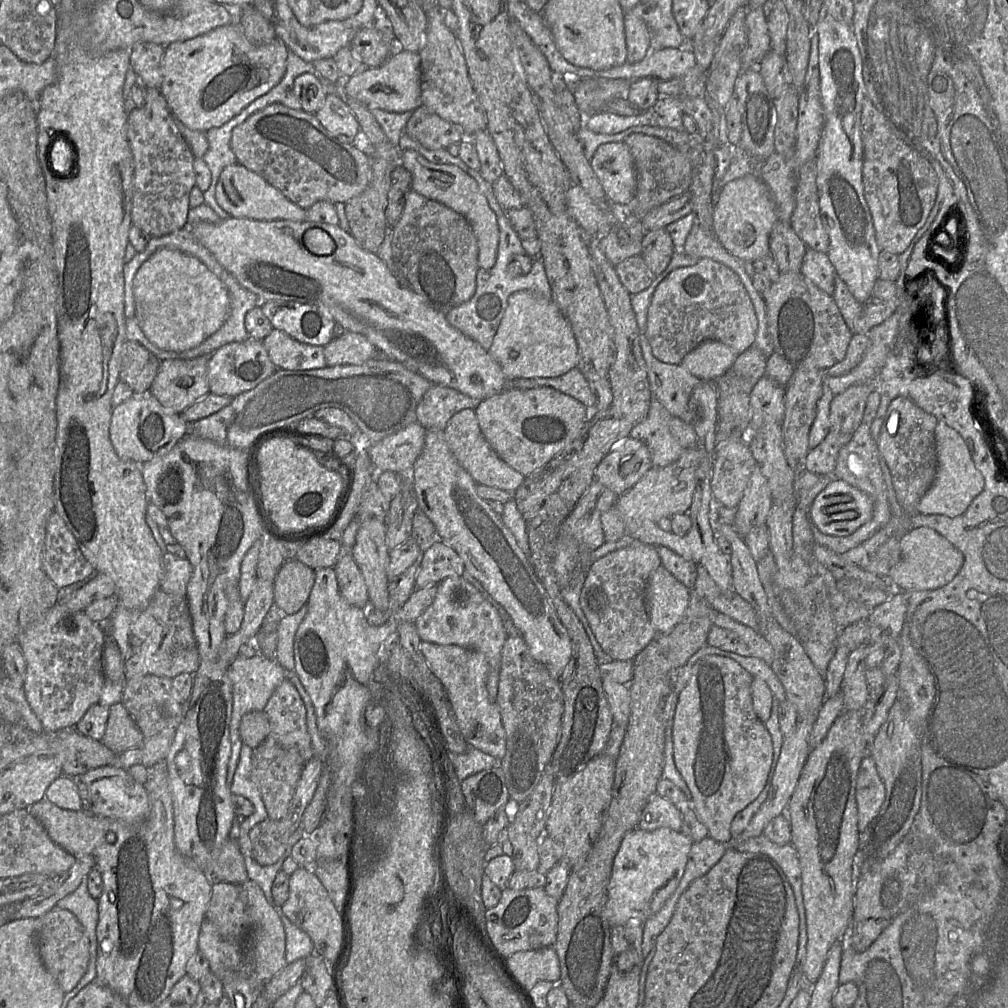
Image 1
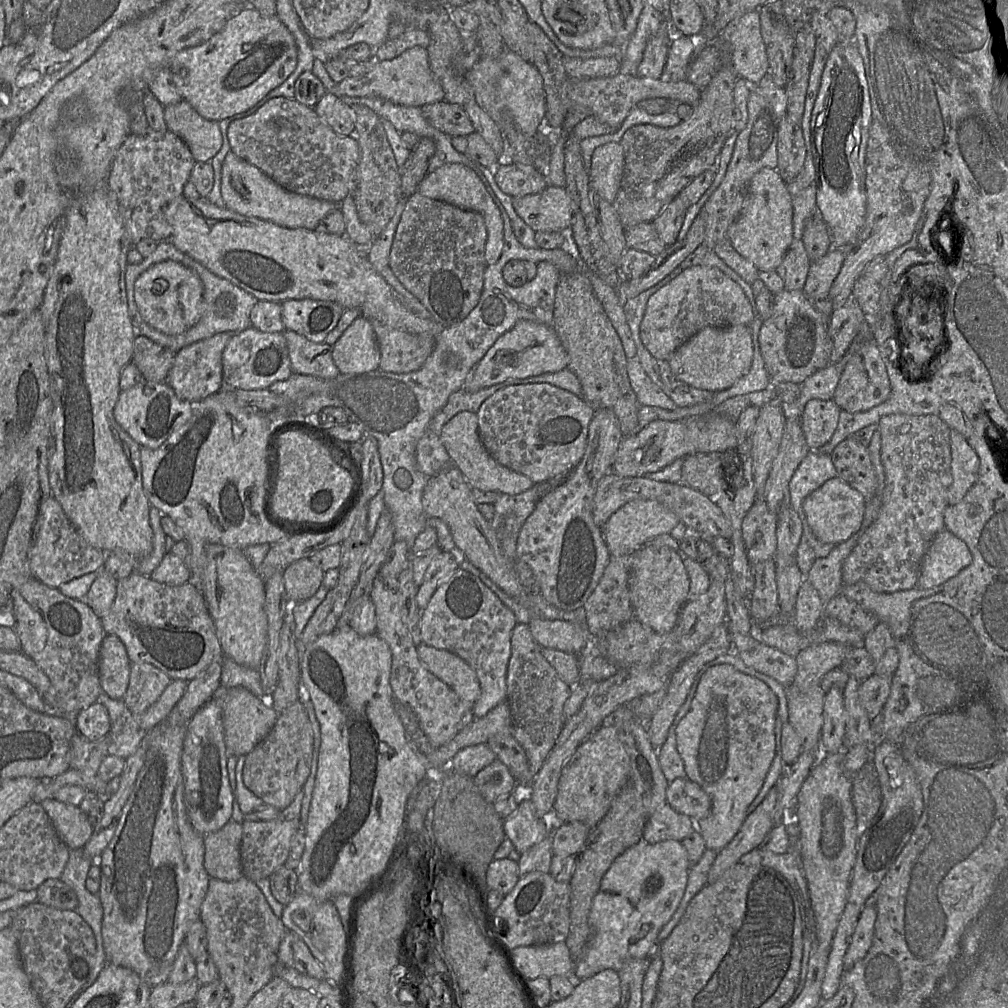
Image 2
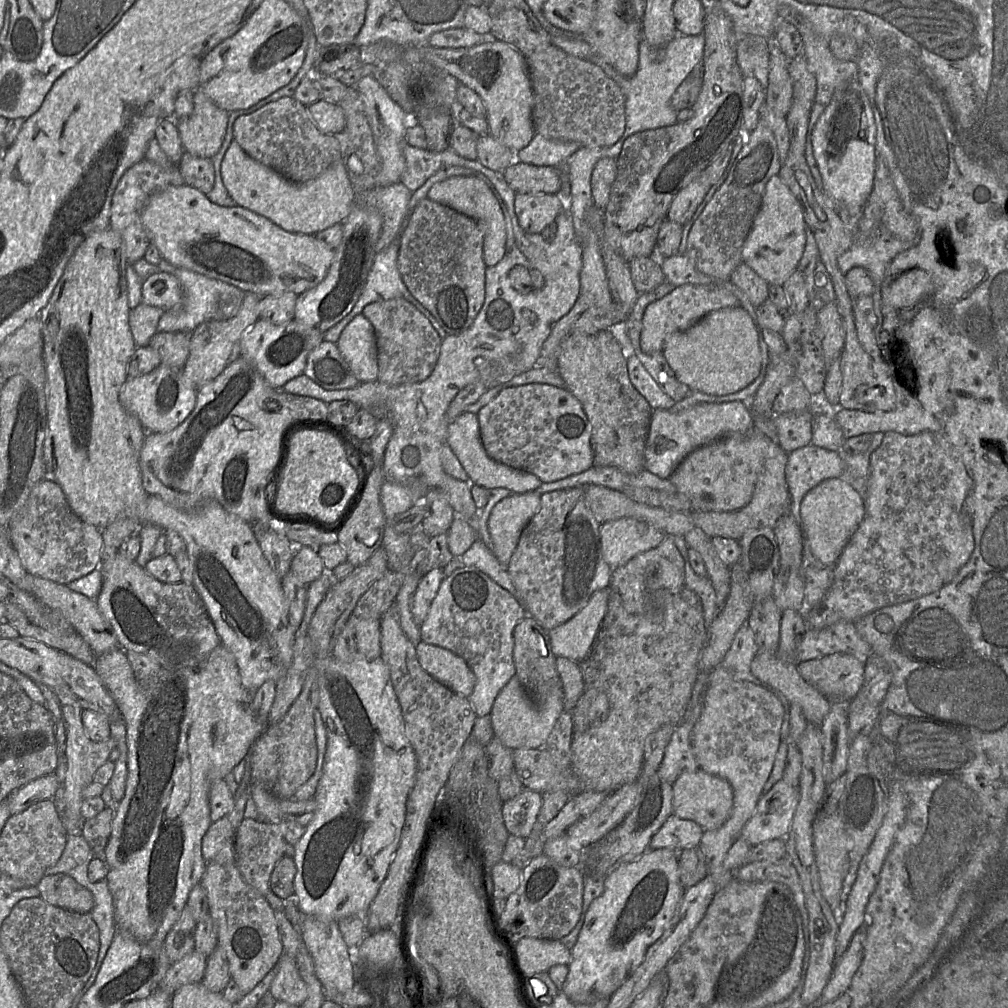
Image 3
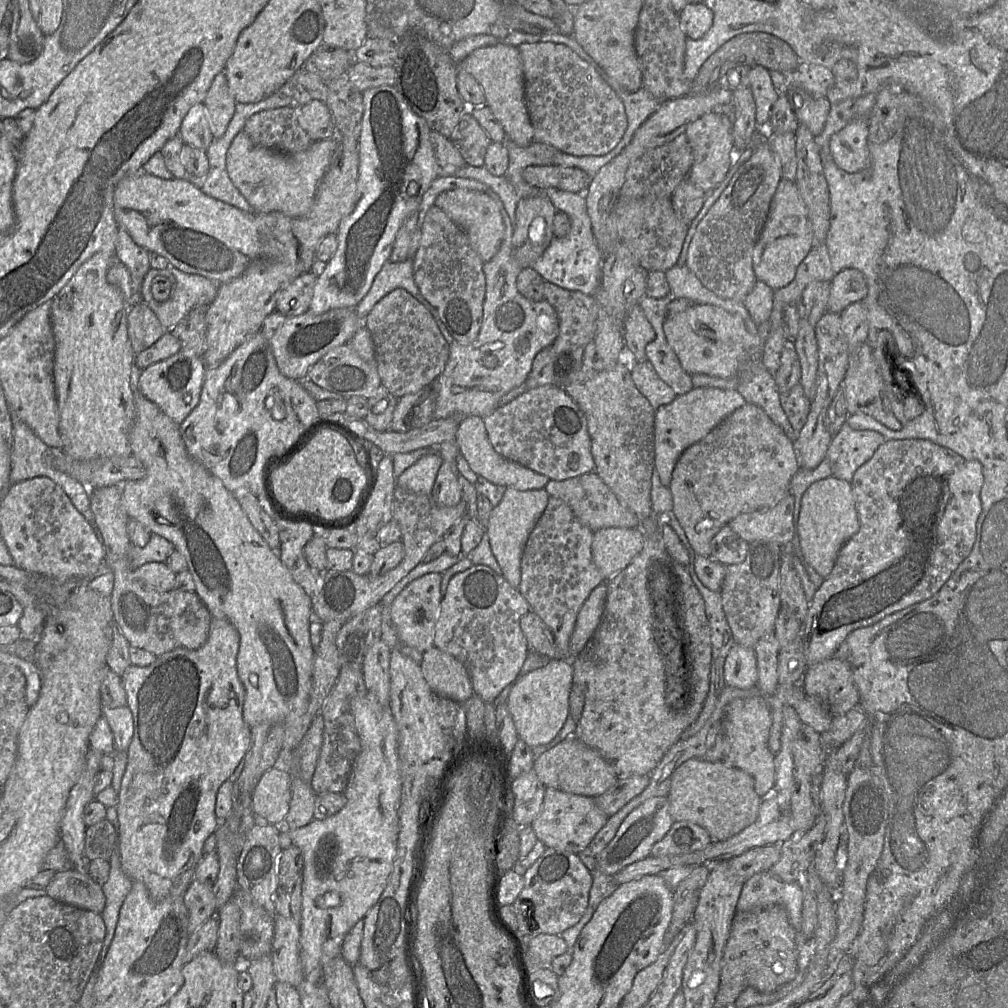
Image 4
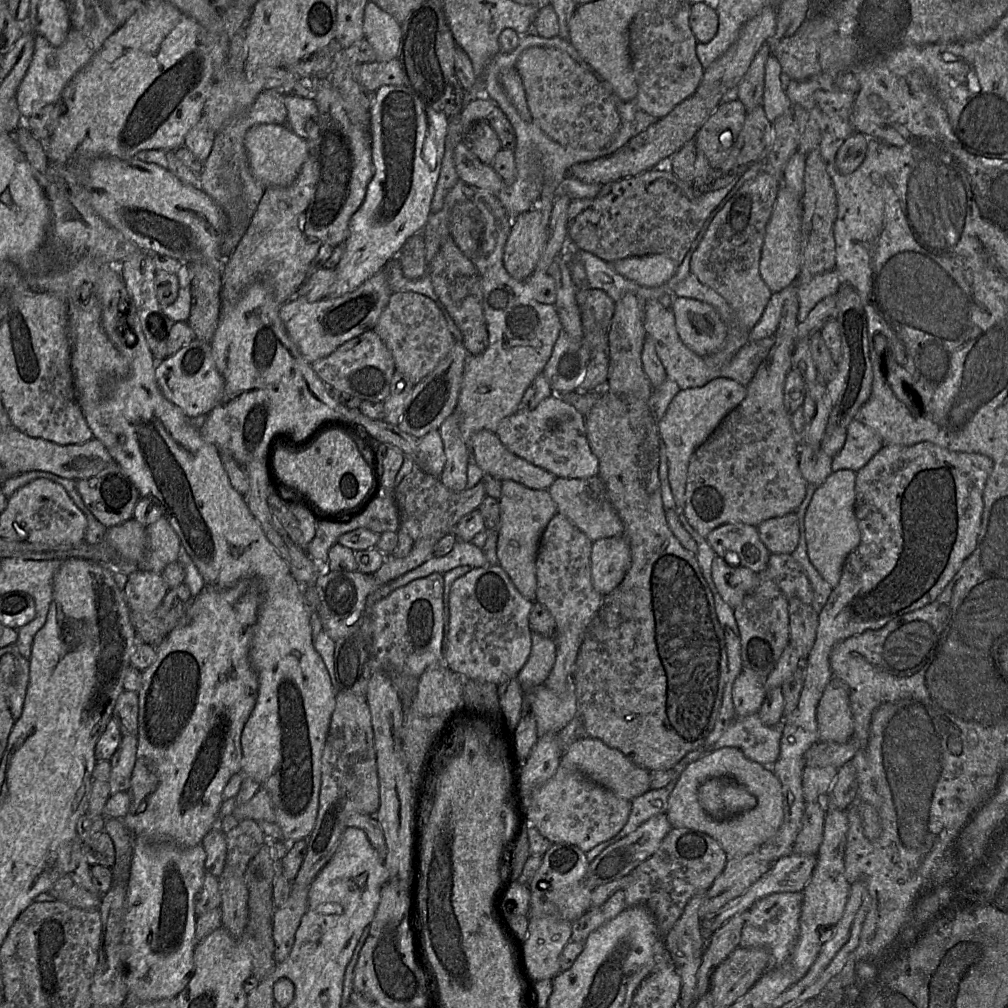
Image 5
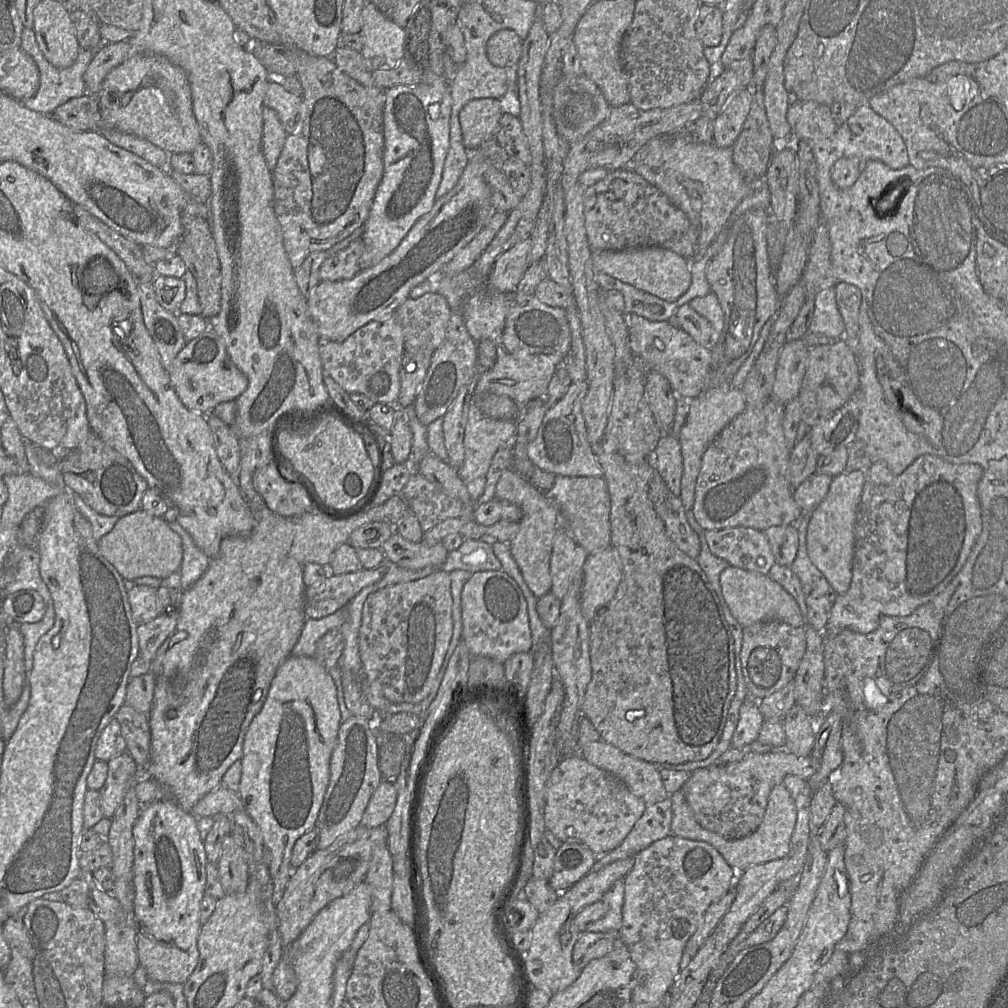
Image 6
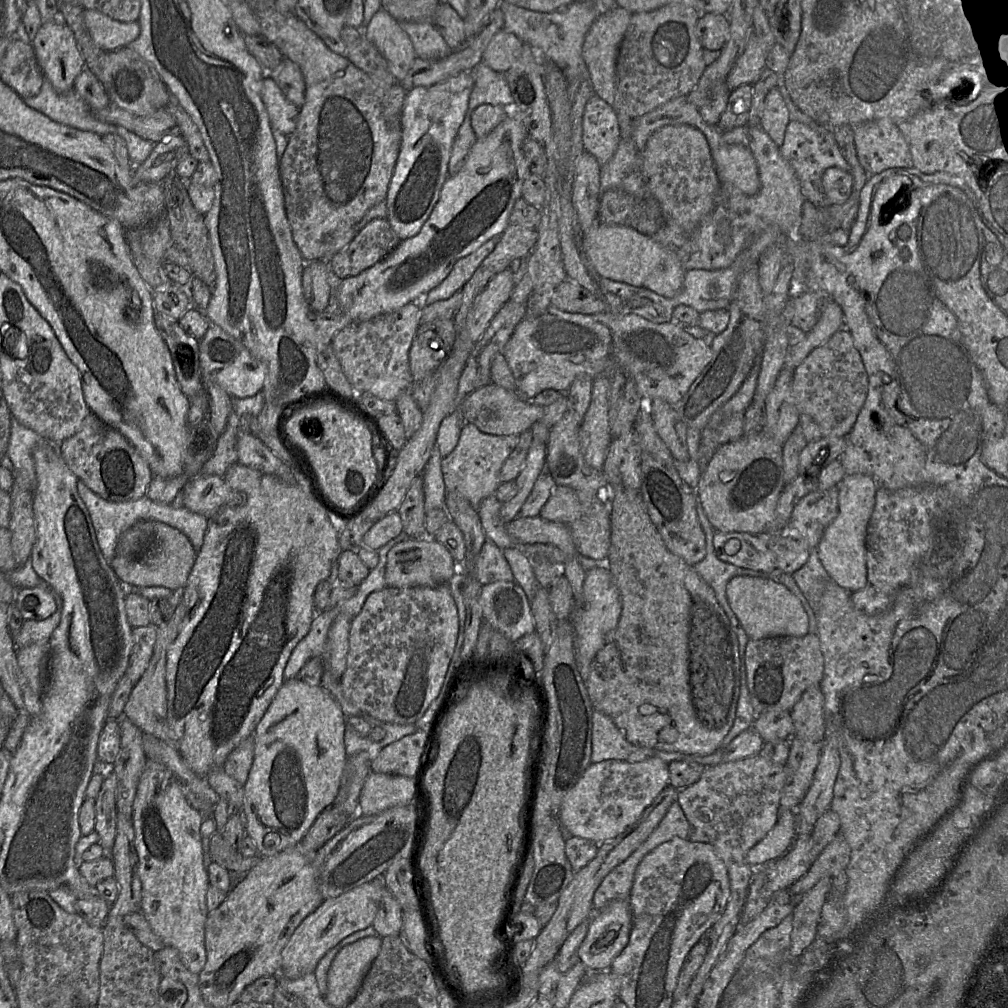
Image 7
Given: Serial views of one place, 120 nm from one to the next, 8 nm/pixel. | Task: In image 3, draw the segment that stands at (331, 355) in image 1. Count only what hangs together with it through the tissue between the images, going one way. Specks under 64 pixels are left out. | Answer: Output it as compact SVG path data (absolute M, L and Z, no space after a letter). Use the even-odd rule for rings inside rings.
M358 314L342 331L337 347L354 376L360 382L378 379L378 353L374 327Z

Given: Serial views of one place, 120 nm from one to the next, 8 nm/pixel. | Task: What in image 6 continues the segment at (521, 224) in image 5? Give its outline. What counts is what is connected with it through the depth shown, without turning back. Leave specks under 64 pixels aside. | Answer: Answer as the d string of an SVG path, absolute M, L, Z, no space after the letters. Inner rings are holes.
M528 238L503 253L488 278L488 286L498 292L514 292L529 267L530 249L531 238Z

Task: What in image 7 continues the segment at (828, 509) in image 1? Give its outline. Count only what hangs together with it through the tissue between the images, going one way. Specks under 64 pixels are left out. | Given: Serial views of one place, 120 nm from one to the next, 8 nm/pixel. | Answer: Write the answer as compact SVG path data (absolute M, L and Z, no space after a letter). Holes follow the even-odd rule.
M845 475L838 488L838 512L825 529L815 553L830 578L849 592L862 589L867 582L865 538L875 505L876 481L869 475Z

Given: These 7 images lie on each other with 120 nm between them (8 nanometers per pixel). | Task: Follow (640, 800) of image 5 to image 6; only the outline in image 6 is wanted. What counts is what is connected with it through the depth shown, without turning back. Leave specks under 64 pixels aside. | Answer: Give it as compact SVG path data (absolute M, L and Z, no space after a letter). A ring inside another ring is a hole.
M670 796L660 802L647 805L643 815L616 848L595 854L595 863L591 871L598 871L617 860L635 857L655 841L672 834L673 814Z

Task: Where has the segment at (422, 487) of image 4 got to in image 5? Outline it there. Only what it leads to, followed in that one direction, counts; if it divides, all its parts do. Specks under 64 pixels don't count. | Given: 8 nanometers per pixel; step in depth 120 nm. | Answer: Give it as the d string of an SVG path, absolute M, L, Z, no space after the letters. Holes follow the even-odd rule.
M439 429L430 431L419 440L420 452L415 459L416 467L439 478L446 463L443 440Z

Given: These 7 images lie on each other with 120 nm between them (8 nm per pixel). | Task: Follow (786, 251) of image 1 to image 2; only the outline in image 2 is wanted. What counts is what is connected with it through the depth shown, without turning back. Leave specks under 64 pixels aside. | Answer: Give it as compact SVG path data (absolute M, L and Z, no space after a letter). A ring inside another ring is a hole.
M794 237L776 271L784 281L786 290L803 290L809 266L810 259L802 239Z

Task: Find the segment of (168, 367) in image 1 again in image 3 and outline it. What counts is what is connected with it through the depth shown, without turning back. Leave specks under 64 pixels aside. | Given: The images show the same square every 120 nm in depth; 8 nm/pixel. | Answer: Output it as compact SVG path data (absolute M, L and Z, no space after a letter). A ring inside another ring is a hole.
M246 292L238 312L225 320L209 320L198 325L191 333L190 351L182 371L196 388L213 380L241 356L241 339L244 333L260 318L259 301L262 296Z

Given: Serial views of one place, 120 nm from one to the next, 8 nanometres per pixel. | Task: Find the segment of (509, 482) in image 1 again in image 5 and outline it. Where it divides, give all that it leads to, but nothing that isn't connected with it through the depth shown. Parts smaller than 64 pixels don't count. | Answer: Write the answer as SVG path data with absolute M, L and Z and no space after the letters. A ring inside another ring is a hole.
M489 430L471 436L470 461L499 481L512 480L533 490L548 490L556 477L509 451Z

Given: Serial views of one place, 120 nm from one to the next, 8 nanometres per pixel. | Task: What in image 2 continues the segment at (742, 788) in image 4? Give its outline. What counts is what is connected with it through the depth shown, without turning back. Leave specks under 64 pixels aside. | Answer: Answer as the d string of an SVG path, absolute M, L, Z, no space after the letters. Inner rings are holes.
M686 777L669 783L666 804L693 821L706 817L711 810L709 795L697 783Z

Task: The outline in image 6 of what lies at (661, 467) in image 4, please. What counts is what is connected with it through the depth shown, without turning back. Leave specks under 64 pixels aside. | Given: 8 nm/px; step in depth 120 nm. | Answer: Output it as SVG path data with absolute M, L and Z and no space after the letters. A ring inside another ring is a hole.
M711 389L687 401L688 412L684 425L677 439L681 445L683 474L679 498L685 511L690 510L695 502L695 487L702 463L702 457L719 433L746 408L742 389Z

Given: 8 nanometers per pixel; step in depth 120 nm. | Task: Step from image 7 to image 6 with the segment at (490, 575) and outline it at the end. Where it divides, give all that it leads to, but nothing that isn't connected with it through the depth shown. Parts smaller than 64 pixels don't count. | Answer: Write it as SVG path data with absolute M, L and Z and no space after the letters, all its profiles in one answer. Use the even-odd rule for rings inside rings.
M464 539L457 550L448 552L440 569L448 573L454 570L465 570L474 574L482 571L499 571L502 570L502 567L493 553L492 546L481 539Z

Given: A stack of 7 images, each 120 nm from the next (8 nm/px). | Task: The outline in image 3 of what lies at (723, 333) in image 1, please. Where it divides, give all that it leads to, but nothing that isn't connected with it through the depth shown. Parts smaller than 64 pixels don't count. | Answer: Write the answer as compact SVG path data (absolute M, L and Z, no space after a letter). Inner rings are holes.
M685 284L675 287L665 297L647 306L642 320L641 348L646 353L663 351L664 340L670 333L687 330L711 311L739 305L737 297L719 285Z

